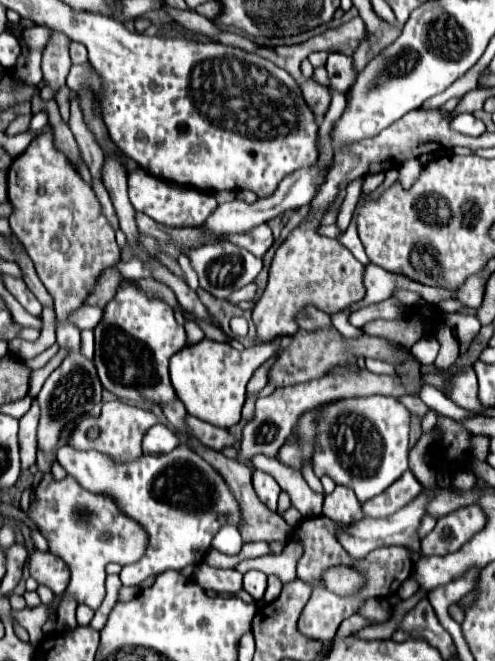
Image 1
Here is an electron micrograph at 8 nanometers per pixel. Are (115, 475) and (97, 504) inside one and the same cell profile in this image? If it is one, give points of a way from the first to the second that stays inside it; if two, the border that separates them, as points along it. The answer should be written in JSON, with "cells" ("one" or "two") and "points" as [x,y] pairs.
{"cells":"two","points":[[69,476],[73,477],[84,489],[90,490],[96,495],[105,495],[112,498],[118,509],[122,510],[122,513],[131,517],[134,521]]}

